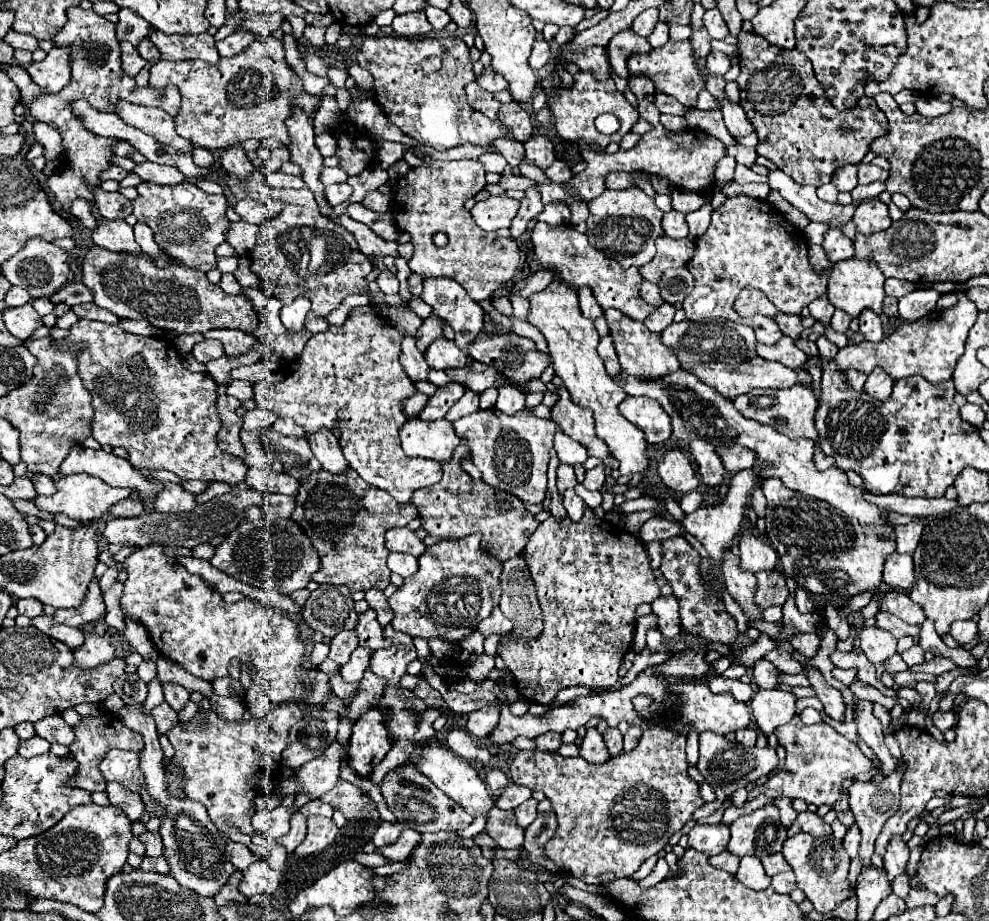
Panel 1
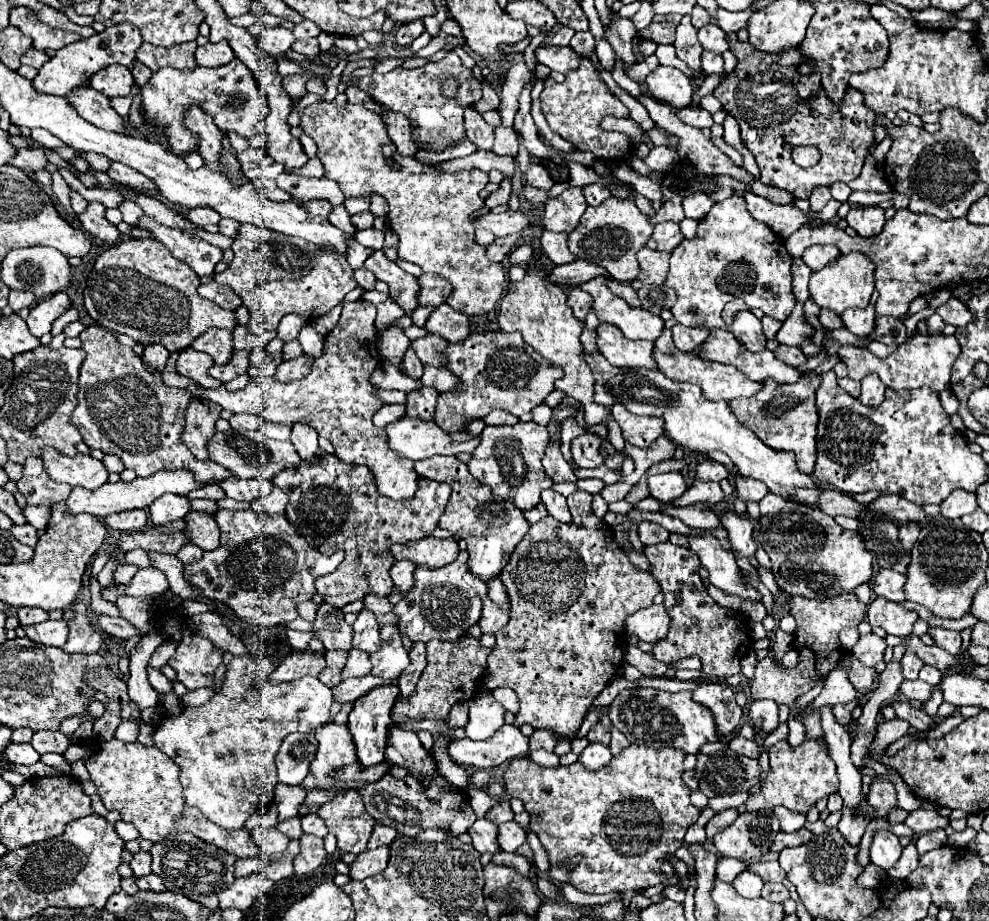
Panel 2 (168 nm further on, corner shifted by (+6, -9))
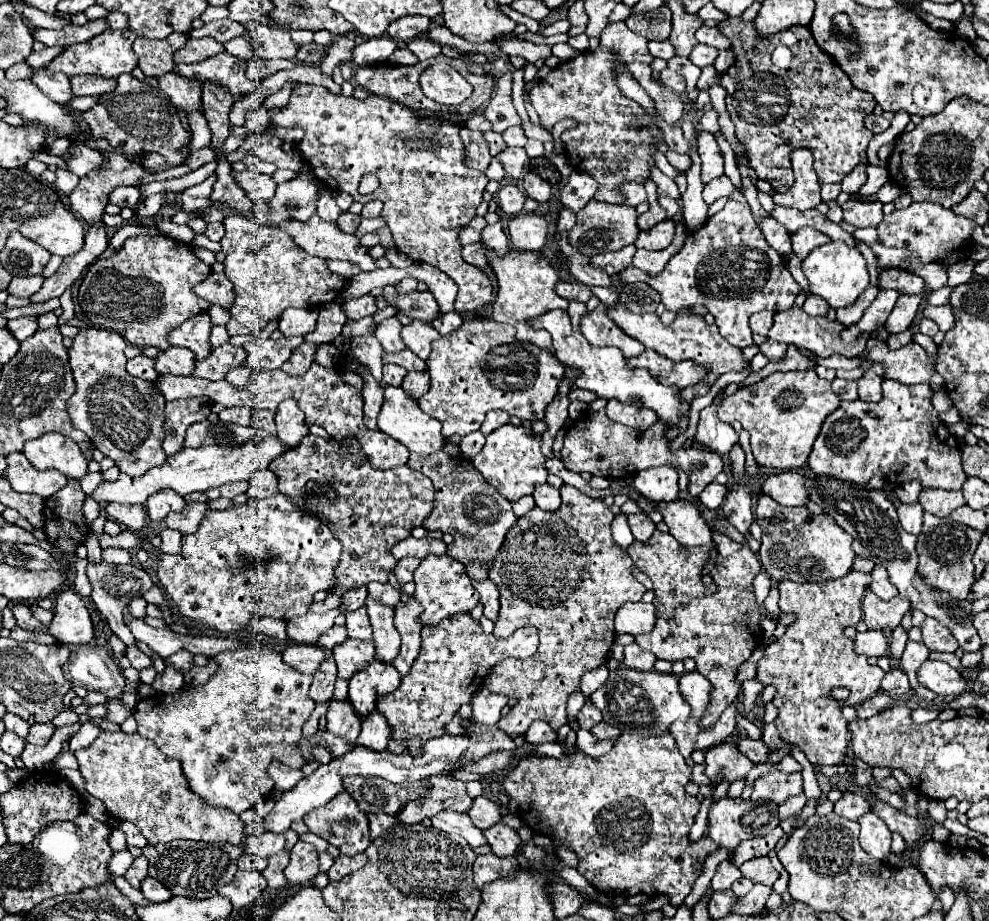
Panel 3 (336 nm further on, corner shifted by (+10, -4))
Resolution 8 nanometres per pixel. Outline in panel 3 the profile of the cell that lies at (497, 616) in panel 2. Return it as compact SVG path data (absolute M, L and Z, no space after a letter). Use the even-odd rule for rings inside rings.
M473 581L473 587L477 589L479 597L481 597L481 603L485 607L483 615L491 621L495 621L499 617L499 589L489 581Z

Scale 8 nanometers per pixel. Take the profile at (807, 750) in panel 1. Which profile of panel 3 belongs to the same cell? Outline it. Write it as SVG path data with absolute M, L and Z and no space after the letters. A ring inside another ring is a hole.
M771 769L753 783L751 801L773 801L777 805L785 803L787 797L799 795L803 791L803 777L799 771L785 773Z

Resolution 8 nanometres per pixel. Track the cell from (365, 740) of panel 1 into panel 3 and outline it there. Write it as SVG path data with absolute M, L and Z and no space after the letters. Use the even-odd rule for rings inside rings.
M373 661L361 675L353 675L349 681L349 701L355 713L365 719L375 711L377 697L395 691L401 683L401 675L393 665L385 665L381 661Z

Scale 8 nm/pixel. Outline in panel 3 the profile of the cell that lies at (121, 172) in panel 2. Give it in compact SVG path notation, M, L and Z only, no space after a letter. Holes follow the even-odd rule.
M71 145L69 153L63 155L63 159L67 161L69 165L69 171L73 171L75 175L79 177L85 177L89 171L93 169L99 169L107 159L103 153L99 151L93 151L89 147L81 147L81 145Z

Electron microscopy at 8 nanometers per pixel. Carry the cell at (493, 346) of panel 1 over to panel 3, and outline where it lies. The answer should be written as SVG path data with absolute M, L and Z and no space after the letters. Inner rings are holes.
M487 319L465 321L459 329L433 341L433 349L427 359L427 367L429 367L429 375L431 375L431 389L419 399L419 407L427 415L441 421L443 433L447 437L451 437L453 433L463 437L467 433L477 431L485 419L485 413L491 409L503 409L509 415L517 415L527 421L543 419L545 407L557 395L559 381L563 379L563 373L565 373L563 363L551 351L539 349L533 343L519 341L515 337L515 329L511 325L487 321Z

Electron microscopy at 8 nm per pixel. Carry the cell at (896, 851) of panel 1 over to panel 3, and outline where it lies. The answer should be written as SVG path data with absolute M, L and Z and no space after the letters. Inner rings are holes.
M869 811L859 819L859 825L861 847L875 859L887 859L887 855L891 853L891 831L885 827L885 823Z

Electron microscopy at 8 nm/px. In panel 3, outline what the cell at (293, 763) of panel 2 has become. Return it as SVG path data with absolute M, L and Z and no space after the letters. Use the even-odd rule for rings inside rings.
M273 761L269 765L269 775L275 781L275 789L279 791L289 791L303 779L301 769L293 769L281 761Z

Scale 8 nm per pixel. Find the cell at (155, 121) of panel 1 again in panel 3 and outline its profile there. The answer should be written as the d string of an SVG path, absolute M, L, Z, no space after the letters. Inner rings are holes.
M37 69L37 71L33 71L31 81L37 83L37 87L55 103L67 105L75 97L71 91L71 83L69 83L67 75L51 73L47 69Z

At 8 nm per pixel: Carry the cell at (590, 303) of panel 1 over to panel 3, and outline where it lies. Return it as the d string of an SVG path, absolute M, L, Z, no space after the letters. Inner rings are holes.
M559 281L557 283L557 295L565 297L567 301L581 301L581 303L587 303L589 297L591 297L591 291L587 285L583 283L569 283L569 281Z

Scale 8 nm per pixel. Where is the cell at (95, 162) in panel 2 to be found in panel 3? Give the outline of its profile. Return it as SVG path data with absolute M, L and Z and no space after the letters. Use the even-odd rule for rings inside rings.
M57 137L53 143L49 143L49 145L47 145L47 149L45 149L45 151L47 151L47 153L51 153L51 155L63 155L63 151L71 147L69 143L71 143L71 141L69 141L69 139L65 139L65 137Z

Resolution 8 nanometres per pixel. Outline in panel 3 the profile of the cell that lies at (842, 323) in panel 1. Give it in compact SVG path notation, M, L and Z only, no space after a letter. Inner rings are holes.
M809 295L807 301L805 301L805 305L803 305L803 309L805 309L809 315L827 315L829 305L827 305L825 299L815 297L815 295Z

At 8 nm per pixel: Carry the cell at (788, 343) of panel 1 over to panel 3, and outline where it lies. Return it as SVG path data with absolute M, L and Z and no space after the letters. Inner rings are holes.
M617 301L611 307L607 307L607 315L611 315L611 319L619 325L619 329L625 331L629 337L641 341L645 347L649 347L649 349L665 355L667 359L671 359L671 361L693 359L695 363L699 363L699 365L703 365L703 367L709 369L709 377L703 383L695 385L693 389L685 389L685 395L689 395L689 401L693 397L697 397L697 395L705 395L707 389L715 383L715 379L721 373L743 371L743 369L749 367L749 363L743 359L743 351L739 347L733 347L725 339L721 339L721 333L717 329L717 325L707 325L703 321L703 317L699 317L699 315L689 315L687 311L681 311L677 315L677 319L669 327L663 327L661 321L659 321L659 315L655 315L655 313L647 313L647 315L631 313L629 309L625 309L621 305L621 301Z

